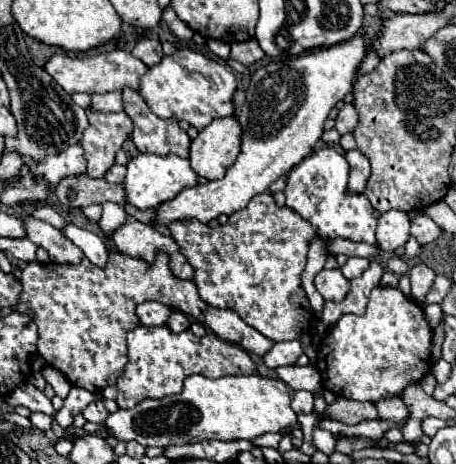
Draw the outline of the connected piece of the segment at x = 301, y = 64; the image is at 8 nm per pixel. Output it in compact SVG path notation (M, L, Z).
M355 35L345 43L309 51L287 61L271 61L257 69L247 89L247 101L237 115L243 127L243 143L237 161L227 169L223 179L187 187L173 199L157 205L155 223L169 225L173 221L185 223L197 219L207 225L219 215L233 215L245 209L253 195L265 193L273 181L287 175L313 151L323 135L323 123L331 109L353 89L359 65L367 55L367 45L369 39L365 35Z

